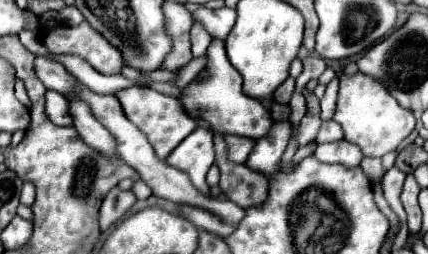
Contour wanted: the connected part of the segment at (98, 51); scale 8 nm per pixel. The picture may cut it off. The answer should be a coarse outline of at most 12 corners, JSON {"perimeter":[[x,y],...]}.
{"perimeter":[[87,21],[43,33],[51,53],[85,57],[105,75],[121,73],[123,55]]}

